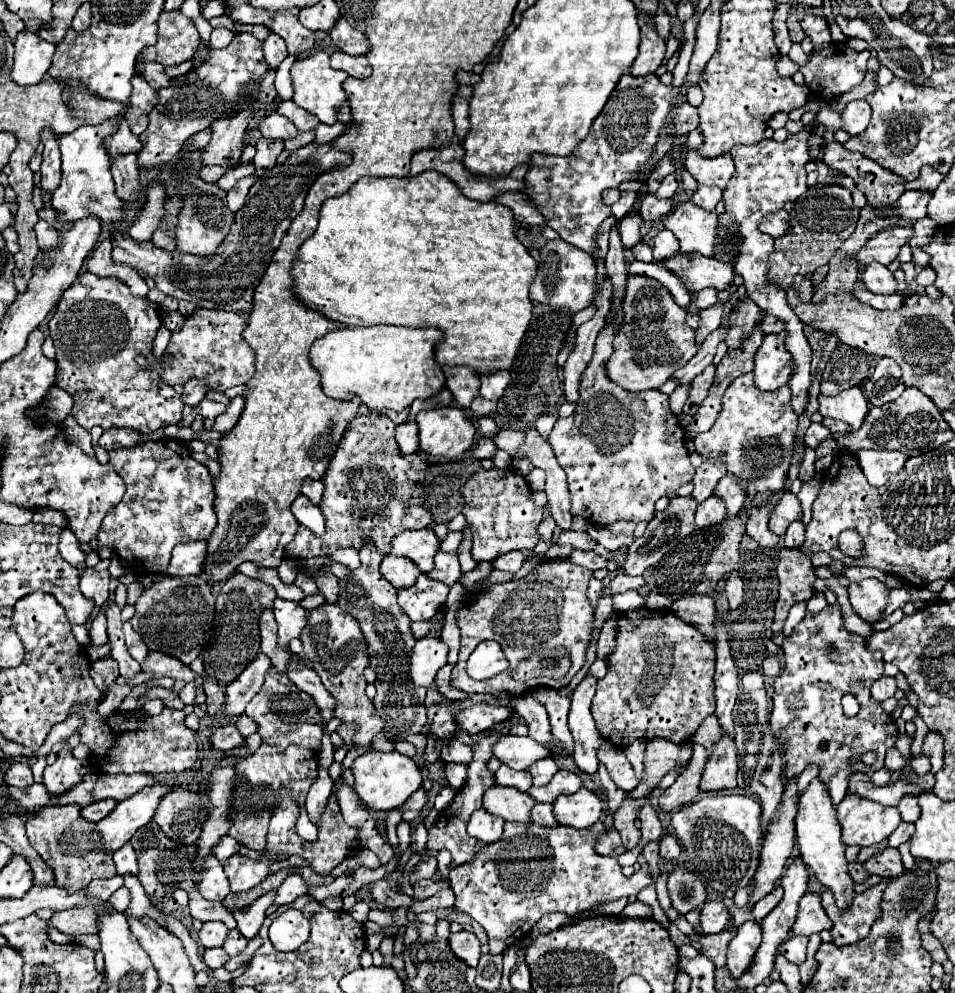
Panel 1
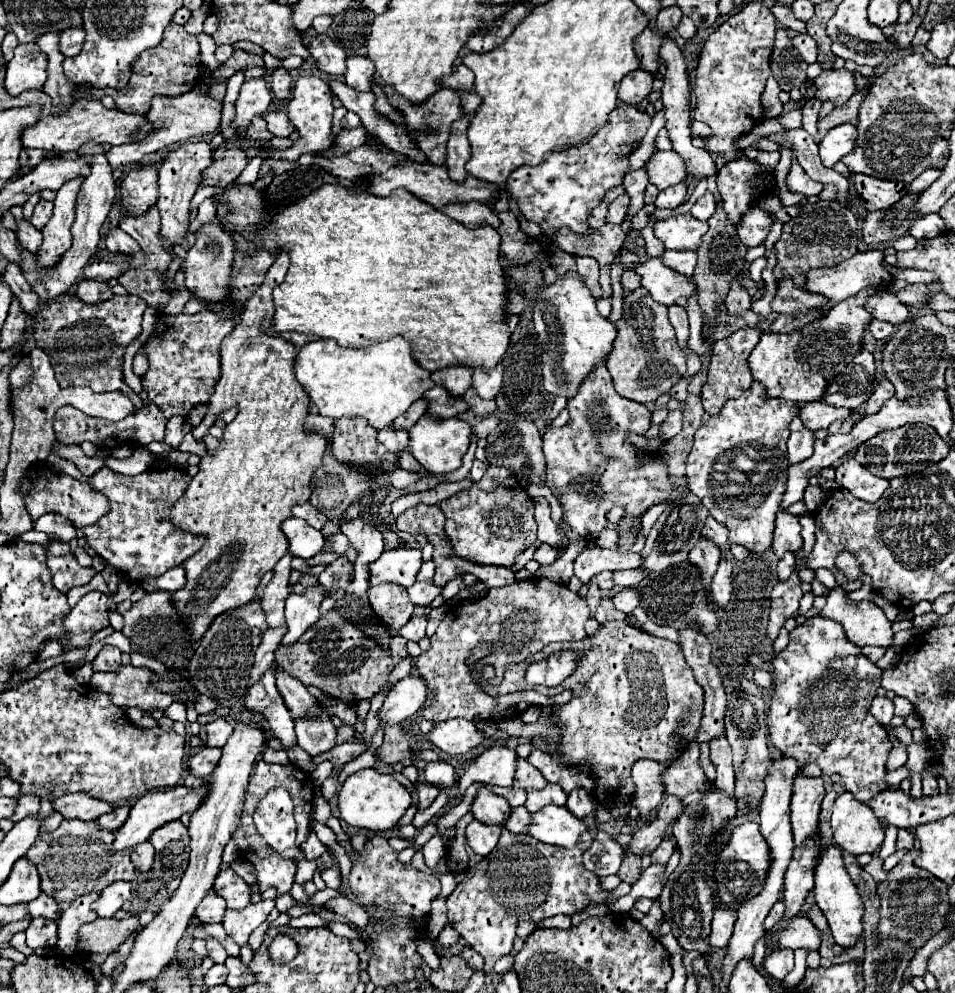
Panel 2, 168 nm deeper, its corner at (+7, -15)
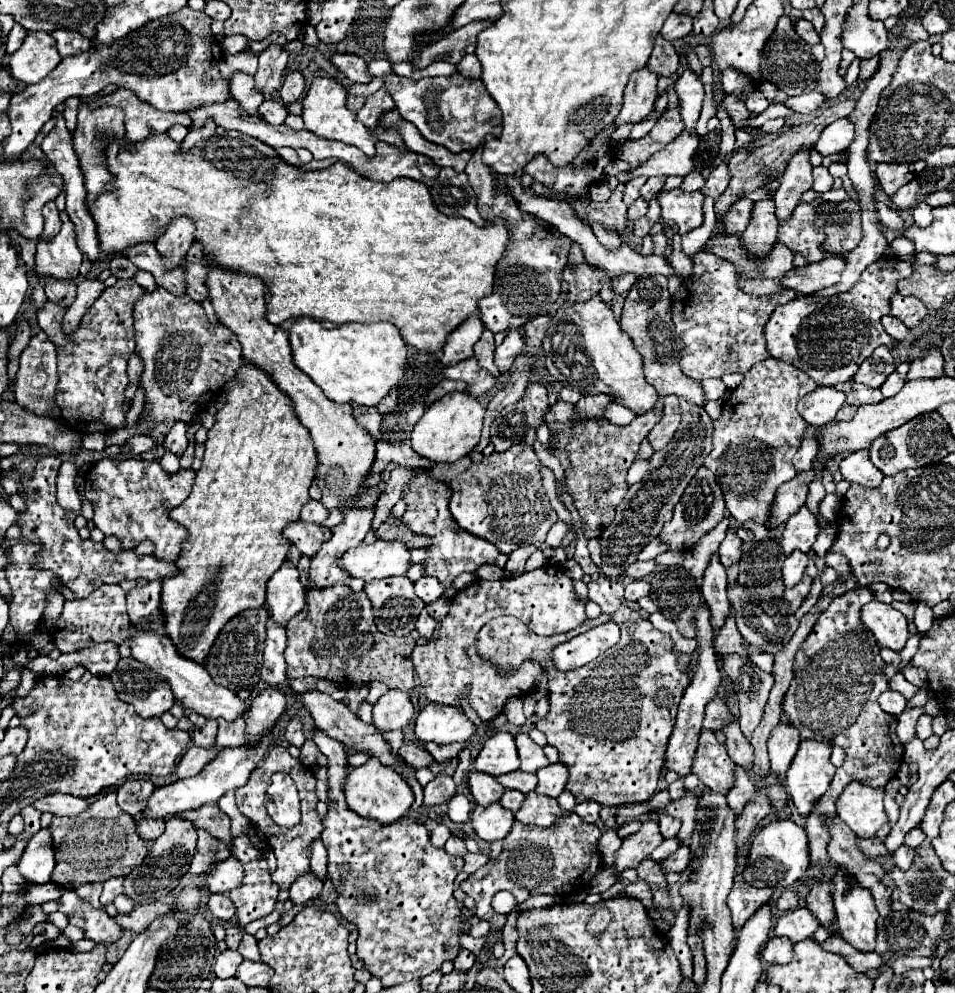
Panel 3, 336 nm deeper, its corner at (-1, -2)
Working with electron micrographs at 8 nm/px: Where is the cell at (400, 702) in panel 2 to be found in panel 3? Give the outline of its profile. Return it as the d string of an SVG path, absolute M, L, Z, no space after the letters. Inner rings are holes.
M389 689L373 705L373 725L381 731L403 729L413 719L415 707L411 703L411 691Z

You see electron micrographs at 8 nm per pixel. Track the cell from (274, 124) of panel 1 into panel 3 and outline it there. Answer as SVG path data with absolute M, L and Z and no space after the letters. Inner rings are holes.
M235 73L233 75L233 87L231 87L231 95L241 103L241 107L253 115L253 117L259 117L259 105L263 103L263 95L253 87L255 79L251 75L245 75L245 73Z

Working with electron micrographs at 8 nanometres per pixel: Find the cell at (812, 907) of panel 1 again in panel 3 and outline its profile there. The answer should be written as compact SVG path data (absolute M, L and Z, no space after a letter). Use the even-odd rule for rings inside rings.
M797 907L797 909L779 917L773 933L775 935L785 935L793 943L797 943L797 941L803 941L807 937L813 937L813 933L819 927L821 927L819 919L807 907Z

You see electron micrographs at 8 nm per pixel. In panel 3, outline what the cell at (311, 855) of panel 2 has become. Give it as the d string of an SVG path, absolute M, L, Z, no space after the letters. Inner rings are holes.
M315 839L315 843L311 843L311 871L319 879L325 879L325 873L327 873L327 849L323 847L321 839Z

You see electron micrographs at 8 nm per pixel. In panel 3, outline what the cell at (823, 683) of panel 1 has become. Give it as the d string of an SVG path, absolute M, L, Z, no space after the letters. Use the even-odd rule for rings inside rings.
M857 585L831 601L795 655L795 677L783 699L783 713L787 721L799 729L801 739L839 745L845 751L845 761L837 767L827 793L807 817L805 833L809 839L811 867L825 867L831 861L827 853L831 841L827 821L835 819L835 801L843 787L853 779L871 787L885 787L903 763L903 745L895 733L897 719L887 715L877 703L877 697L889 689L883 673L885 661L879 655L875 637L859 621L859 609L871 599L869 587Z

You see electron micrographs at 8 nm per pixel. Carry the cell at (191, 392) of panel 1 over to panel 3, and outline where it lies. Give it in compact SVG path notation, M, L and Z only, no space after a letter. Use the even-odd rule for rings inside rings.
M177 421L177 423L171 427L171 431L167 433L167 437L165 437L165 441L163 441L163 447L165 447L167 451L173 451L173 453L177 453L177 455L183 455L183 451L187 449L185 429L187 429L187 425L185 425L183 421Z

